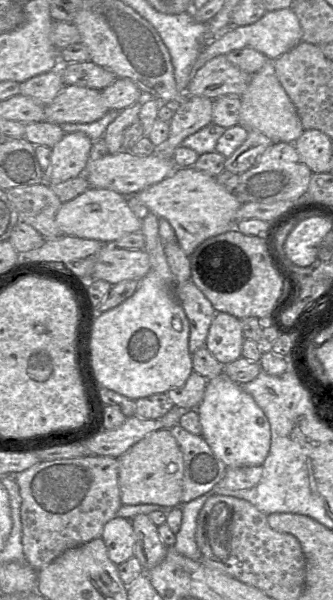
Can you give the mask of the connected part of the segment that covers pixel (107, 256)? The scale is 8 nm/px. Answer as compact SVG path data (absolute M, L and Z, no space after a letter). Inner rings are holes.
M105 244L93 267L92 279L104 280L111 285L124 280L141 280L150 269L150 258L145 250L129 250Z

